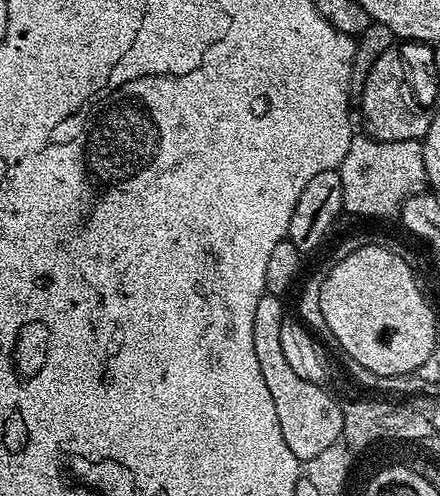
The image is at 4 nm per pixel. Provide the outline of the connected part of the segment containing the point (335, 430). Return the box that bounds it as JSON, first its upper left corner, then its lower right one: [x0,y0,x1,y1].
[254,292,343,462]

